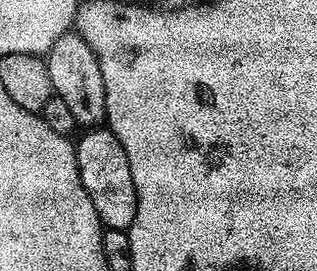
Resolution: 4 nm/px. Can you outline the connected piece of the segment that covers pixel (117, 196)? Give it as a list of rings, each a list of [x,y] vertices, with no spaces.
[[[92,127],[87,130],[88,133],[81,141],[75,142],[76,158],[78,159],[78,175],[82,175],[82,187],[86,187],[86,195],[90,195],[90,203],[94,203],[94,211],[98,211],[98,219],[105,229],[122,229],[128,230],[134,223],[134,215],[136,214],[136,192],[134,191],[134,175],[130,175],[130,163],[126,159],[126,151],[122,151],[122,143],[116,141],[116,136],[112,134],[111,129],[107,127]]]

